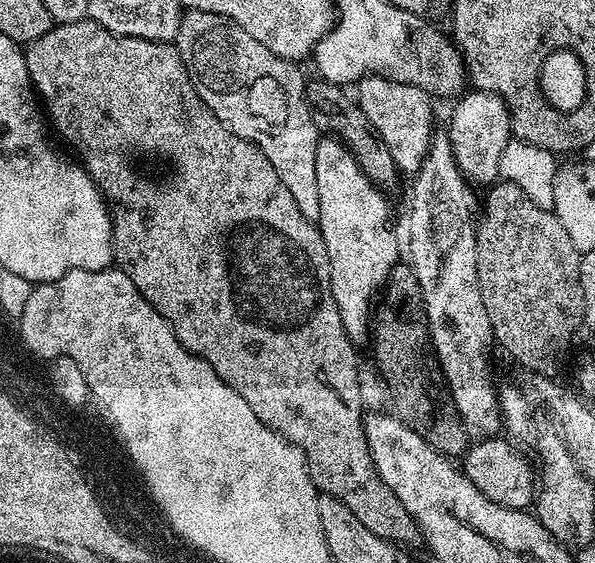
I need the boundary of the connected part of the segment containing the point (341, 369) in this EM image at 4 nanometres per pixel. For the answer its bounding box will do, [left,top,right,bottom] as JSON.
[24,17,419,545]

